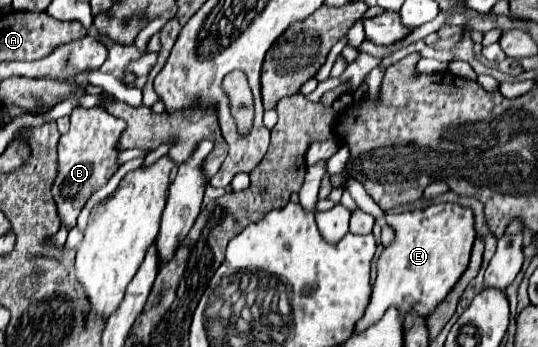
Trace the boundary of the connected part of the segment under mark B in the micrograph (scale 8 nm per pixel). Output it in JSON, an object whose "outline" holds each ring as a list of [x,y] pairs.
{"outline":[[[76,107],[70,115],[70,129],[66,135],[60,137],[58,143],[58,177],[52,187],[52,197],[58,207],[60,221],[72,229],[76,225],[76,219],[90,199],[92,193],[96,193],[100,187],[108,183],[108,179],[118,171],[118,137],[126,129],[126,121],[116,119],[114,115],[106,113],[104,107]]]}

